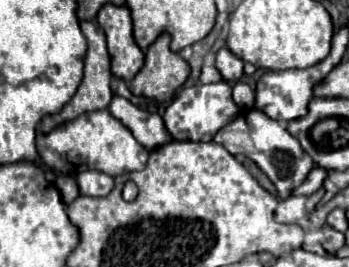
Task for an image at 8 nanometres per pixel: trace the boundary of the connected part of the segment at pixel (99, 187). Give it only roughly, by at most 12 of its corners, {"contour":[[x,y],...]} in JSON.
{"contour":[[98,170],[76,174],[80,196],[108,196],[114,178]]}

